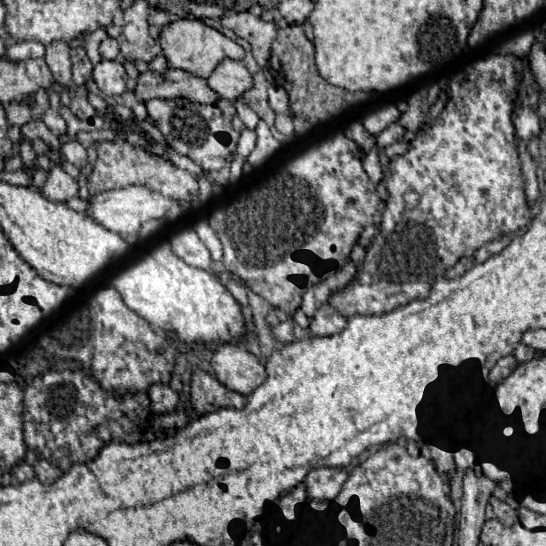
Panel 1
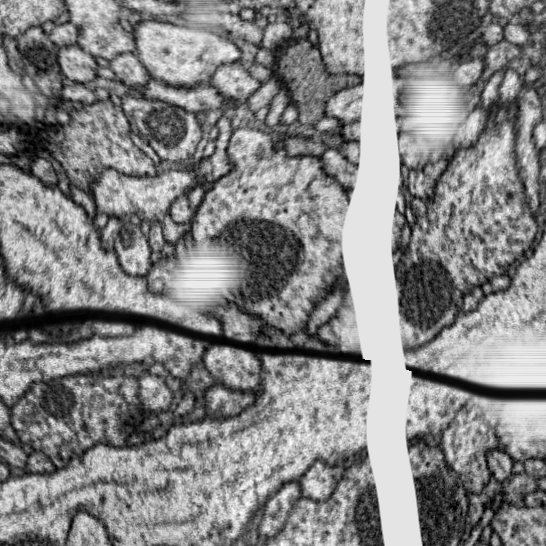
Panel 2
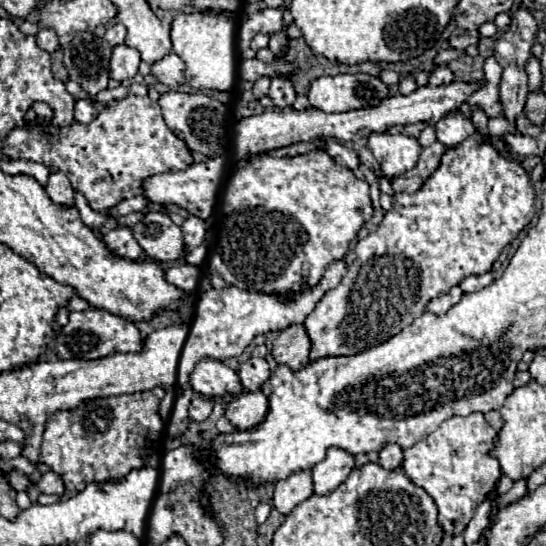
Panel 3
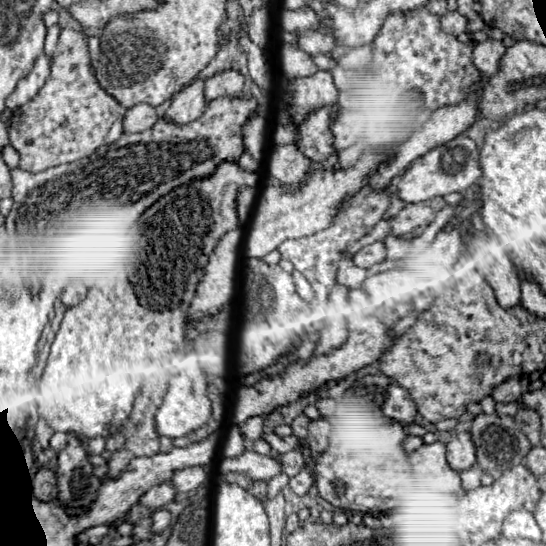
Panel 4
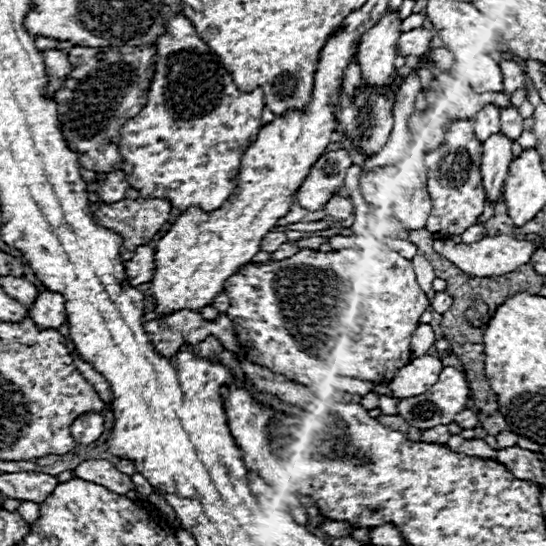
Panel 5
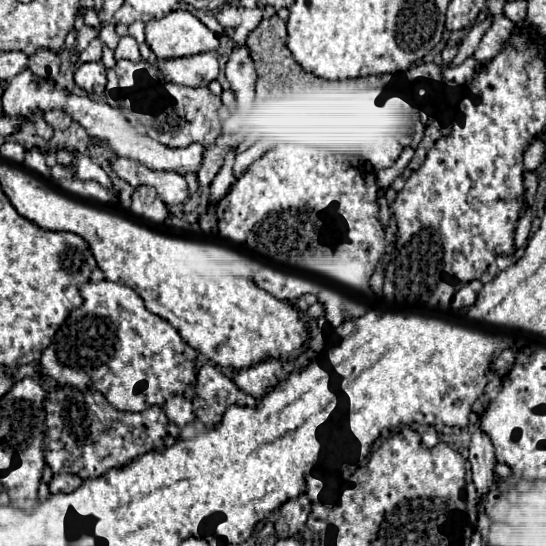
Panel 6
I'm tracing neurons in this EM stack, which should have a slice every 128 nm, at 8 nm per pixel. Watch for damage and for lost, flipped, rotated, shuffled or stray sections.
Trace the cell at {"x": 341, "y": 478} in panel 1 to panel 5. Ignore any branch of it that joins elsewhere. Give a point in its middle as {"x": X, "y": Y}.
{"x": 48, "y": 310}

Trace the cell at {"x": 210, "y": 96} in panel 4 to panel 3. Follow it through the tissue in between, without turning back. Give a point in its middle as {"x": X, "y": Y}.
{"x": 288, "y": 493}

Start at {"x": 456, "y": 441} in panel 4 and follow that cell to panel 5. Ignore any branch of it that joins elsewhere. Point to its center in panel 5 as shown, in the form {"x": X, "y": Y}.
{"x": 485, "y": 74}

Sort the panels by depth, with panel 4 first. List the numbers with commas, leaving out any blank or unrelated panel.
4, 3, 2, 1, 6, 5

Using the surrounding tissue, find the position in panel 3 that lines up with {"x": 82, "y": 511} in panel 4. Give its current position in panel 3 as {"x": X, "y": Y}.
{"x": 509, "y": 85}

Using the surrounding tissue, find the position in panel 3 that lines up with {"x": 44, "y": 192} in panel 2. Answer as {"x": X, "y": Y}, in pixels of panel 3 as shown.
{"x": 49, "y": 194}

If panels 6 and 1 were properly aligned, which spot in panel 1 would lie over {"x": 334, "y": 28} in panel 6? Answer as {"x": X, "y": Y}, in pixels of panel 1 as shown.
{"x": 352, "y": 33}

